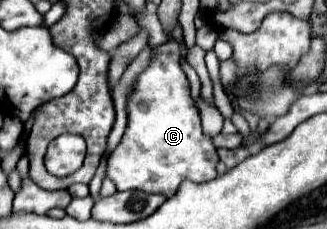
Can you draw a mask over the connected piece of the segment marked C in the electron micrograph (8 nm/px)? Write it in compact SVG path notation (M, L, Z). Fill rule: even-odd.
M170 40L152 52L148 68L138 76L136 90L128 100L128 126L122 136L120 146L110 154L108 178L118 190L144 190L148 194L162 194L166 198L174 196L184 180L208 182L216 178L218 152L212 138L202 132L200 112L190 96L190 82L180 68L180 42Z

